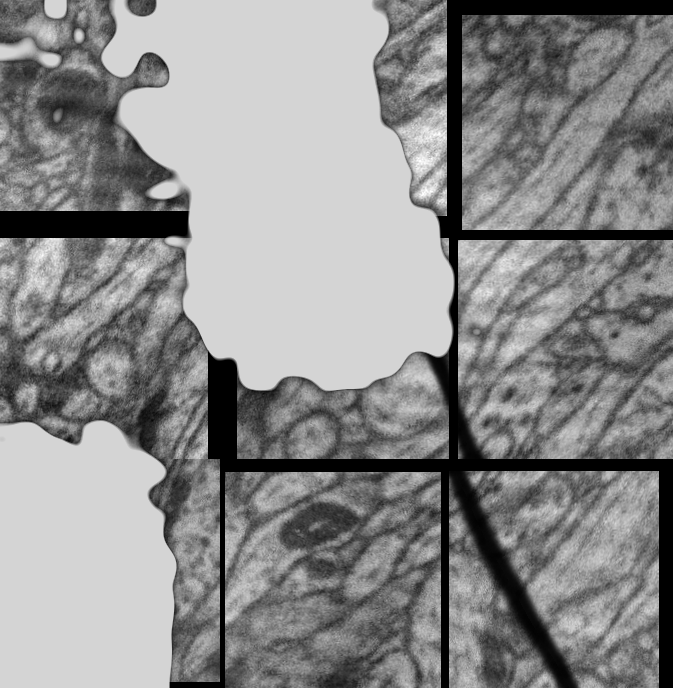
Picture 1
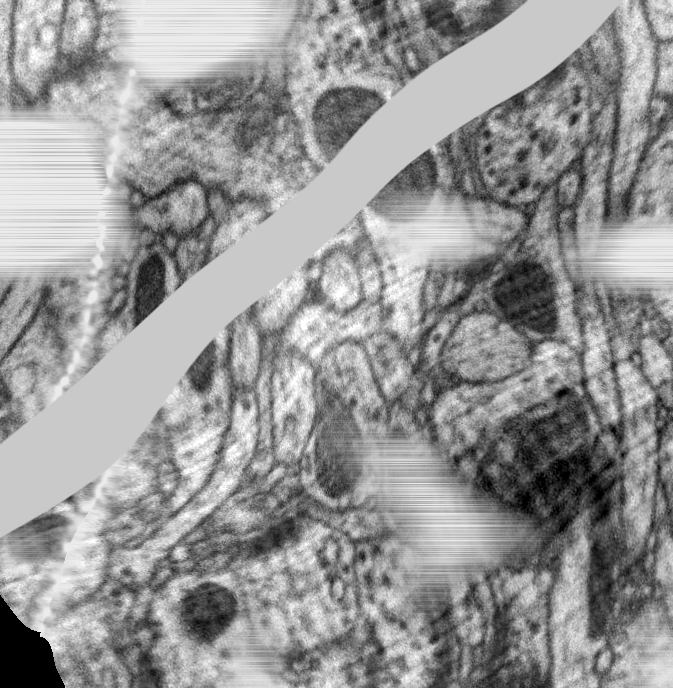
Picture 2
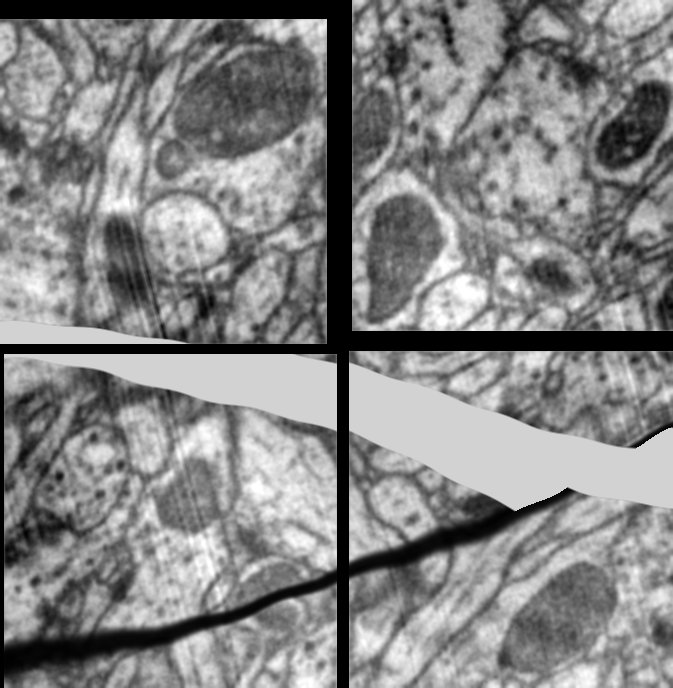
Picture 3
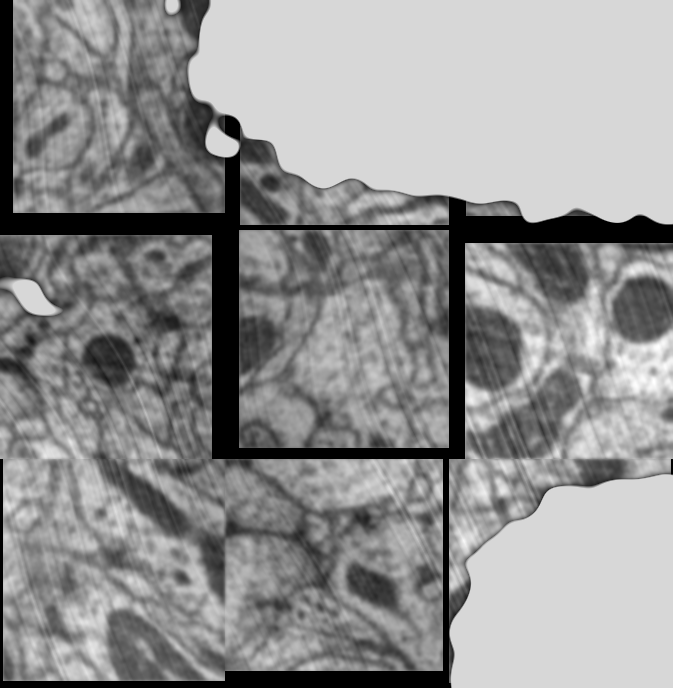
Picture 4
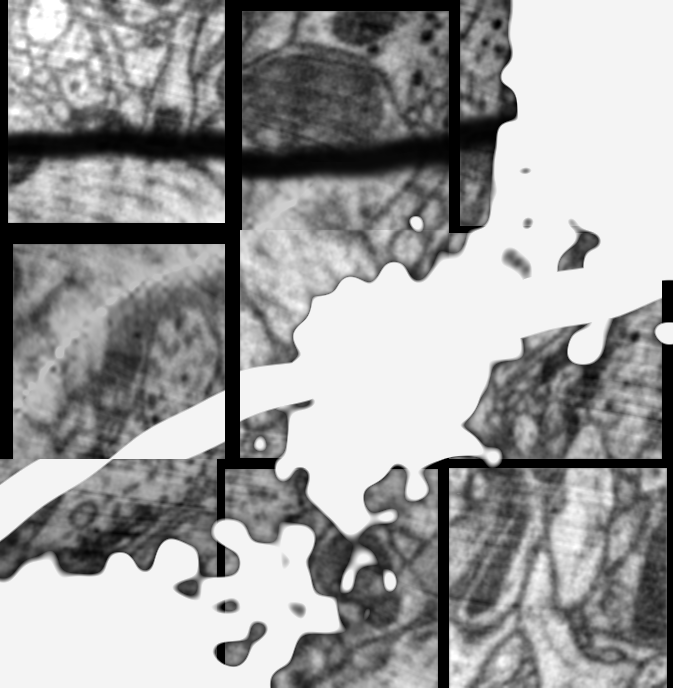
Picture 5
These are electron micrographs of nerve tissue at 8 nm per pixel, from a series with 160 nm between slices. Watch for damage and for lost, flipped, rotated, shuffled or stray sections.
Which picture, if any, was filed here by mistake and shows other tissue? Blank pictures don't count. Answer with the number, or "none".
4

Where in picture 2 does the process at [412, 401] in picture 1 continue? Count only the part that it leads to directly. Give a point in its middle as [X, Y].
[293, 406]

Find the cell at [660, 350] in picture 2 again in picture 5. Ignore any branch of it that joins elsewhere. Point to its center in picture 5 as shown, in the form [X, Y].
[143, 67]

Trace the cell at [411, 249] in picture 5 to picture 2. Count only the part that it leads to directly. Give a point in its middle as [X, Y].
[339, 284]

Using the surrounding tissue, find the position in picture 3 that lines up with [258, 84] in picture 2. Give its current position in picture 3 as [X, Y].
[255, 560]

